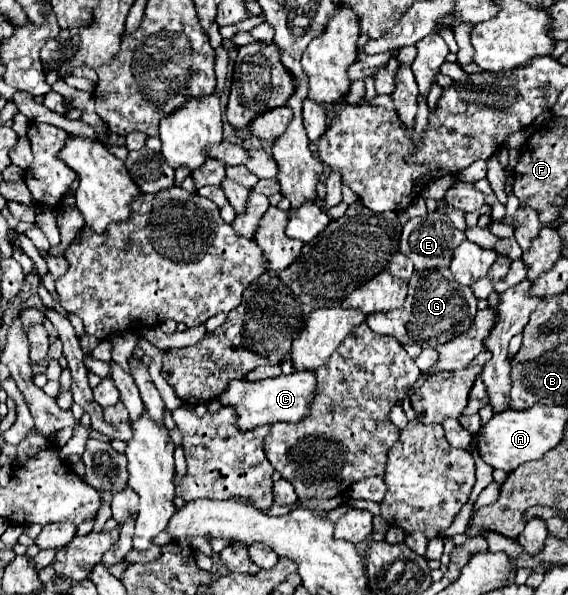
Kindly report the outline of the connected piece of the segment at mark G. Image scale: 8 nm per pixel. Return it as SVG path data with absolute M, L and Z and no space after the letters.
M448 268L418 270L412 274L412 278L408 282L408 296L406 296L402 308L390 310L390 312L376 312L374 316L366 316L366 324L378 334L394 336L402 344L418 344L422 348L434 348L436 344L446 344L448 340L452 340L454 336L458 336L470 328L470 324L474 322L474 316L476 316L476 302L478 300L474 298L472 290L468 286L458 284Z

